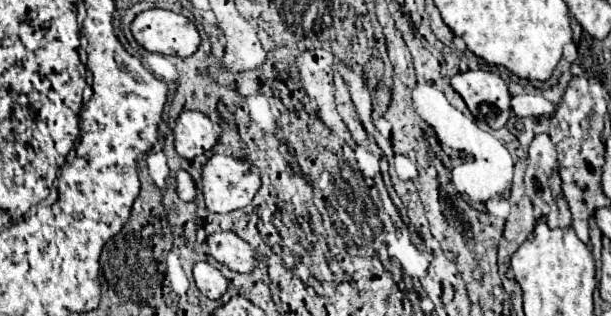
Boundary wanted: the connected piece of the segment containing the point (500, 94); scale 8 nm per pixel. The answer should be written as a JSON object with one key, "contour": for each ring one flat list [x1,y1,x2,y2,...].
{"contour":[[465,71,465,73,457,73,451,79,451,87,463,97,463,101,467,103,467,107,471,109,475,119,483,119,491,129,501,129,507,125,509,117,511,117,511,95,507,89,507,83,491,73,491,71]]}

